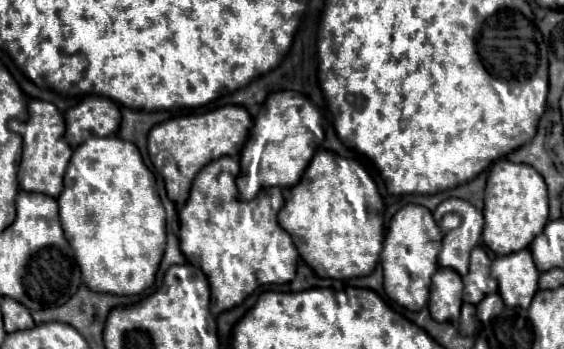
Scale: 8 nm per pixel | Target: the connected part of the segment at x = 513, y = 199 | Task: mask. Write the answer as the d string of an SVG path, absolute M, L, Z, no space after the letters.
M500 159L492 165L484 191L484 233L482 239L496 255L522 251L530 241L542 233L548 221L548 195L542 175L524 163Z

